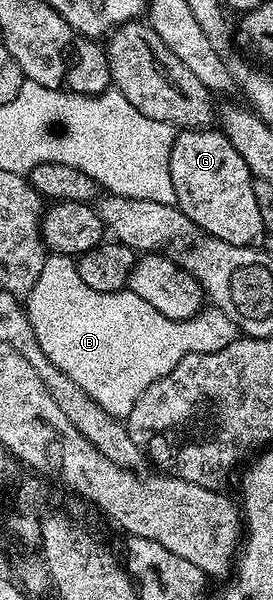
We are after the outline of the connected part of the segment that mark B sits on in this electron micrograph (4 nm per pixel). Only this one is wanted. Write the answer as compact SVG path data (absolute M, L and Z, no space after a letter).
M60 254L48 257L37 283L26 298L26 308L35 339L54 367L66 371L66 375L70 375L70 379L74 379L74 383L78 383L78 387L82 387L82 391L103 411L119 419L126 419L142 391L174 371L186 355L222 351L222 347L230 347L238 336L235 323L215 307L201 309L189 321L175 321L162 315L162 311L154 311L146 299L133 293L96 292L82 281L76 271L76 261Z

